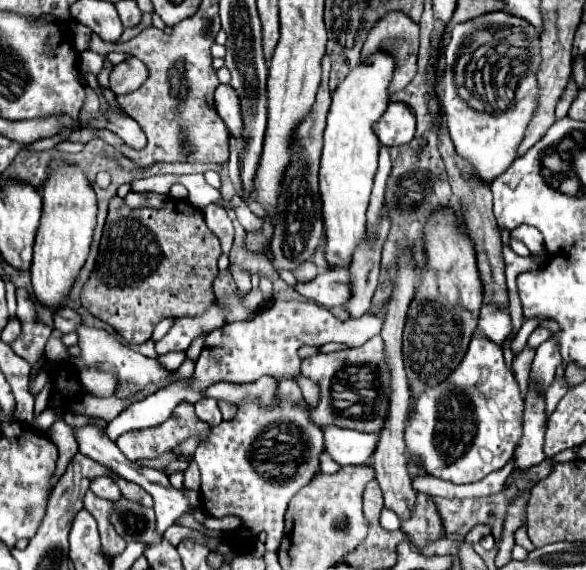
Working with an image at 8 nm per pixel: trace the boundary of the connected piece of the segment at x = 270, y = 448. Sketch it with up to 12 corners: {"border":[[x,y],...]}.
{"border":[[294,380],[210,430],[212,518],[246,554],[284,534],[324,434]]}

